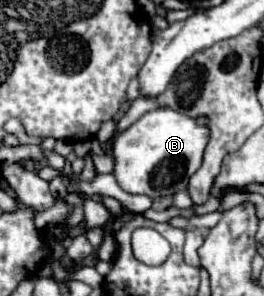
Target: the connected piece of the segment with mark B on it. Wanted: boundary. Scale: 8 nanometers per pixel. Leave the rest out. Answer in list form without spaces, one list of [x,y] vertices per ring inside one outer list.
[[[157,106],[115,138],[113,176],[125,192],[145,194],[149,198],[169,196],[185,190],[189,178],[201,166],[205,146],[209,144],[209,132],[207,116],[191,118],[169,106]]]

